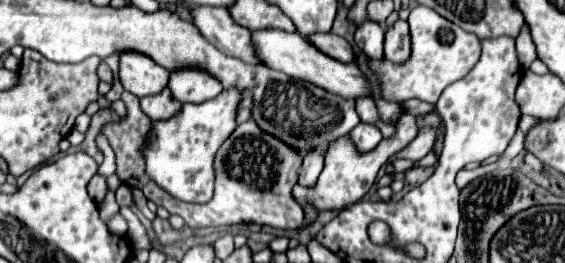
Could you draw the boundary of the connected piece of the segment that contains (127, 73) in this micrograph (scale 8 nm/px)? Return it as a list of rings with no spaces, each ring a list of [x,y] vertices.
[[[138,52],[120,54],[120,82],[126,92],[134,96],[154,96],[168,86],[170,72],[154,64],[154,60],[140,56]]]

